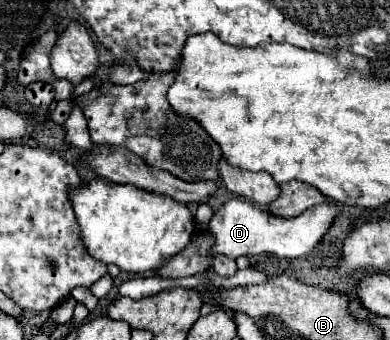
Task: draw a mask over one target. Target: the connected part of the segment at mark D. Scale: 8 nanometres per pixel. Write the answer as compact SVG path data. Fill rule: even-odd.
M230 198L226 206L216 210L208 226L208 230L216 238L212 254L226 254L230 258L238 258L240 254L242 256L272 254L280 258L302 258L308 252L312 252L314 246L322 240L322 236L328 232L334 218L338 216L338 212L340 212L338 204L322 202L310 210L304 210L300 216L280 218L264 208L254 206L244 198Z

